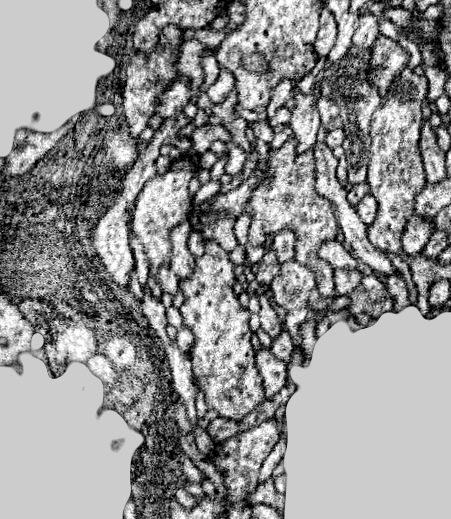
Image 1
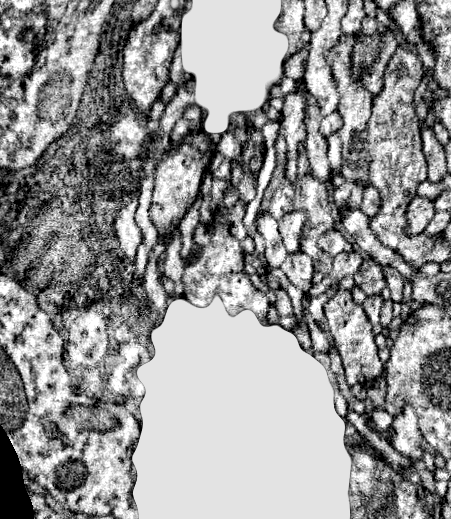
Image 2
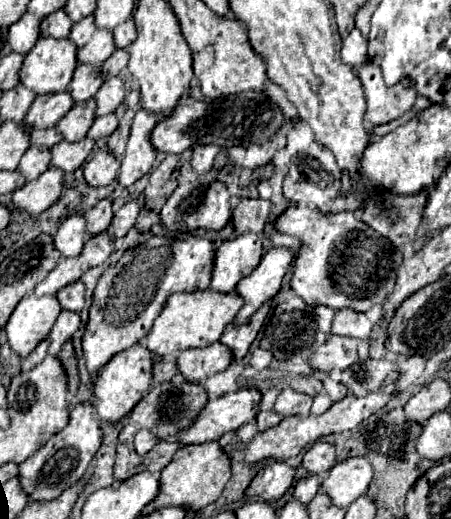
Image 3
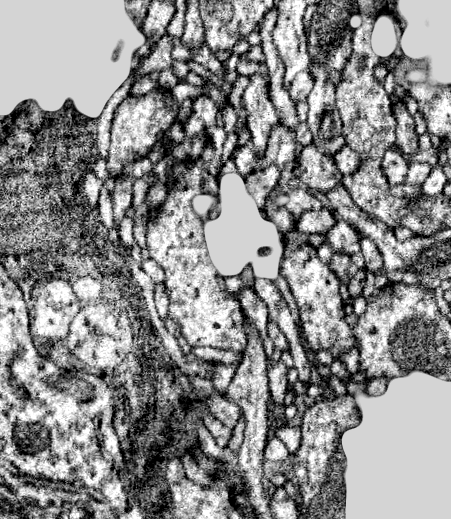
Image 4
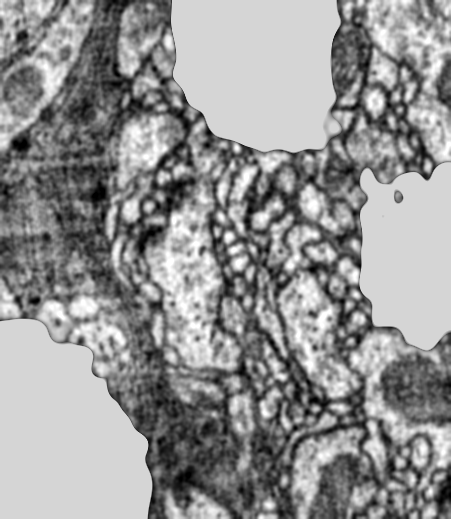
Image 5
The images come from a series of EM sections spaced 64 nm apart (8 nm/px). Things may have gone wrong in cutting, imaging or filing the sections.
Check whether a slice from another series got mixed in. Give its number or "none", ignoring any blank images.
3

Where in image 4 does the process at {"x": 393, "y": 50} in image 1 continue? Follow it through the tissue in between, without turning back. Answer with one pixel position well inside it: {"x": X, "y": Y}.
{"x": 330, "y": 37}

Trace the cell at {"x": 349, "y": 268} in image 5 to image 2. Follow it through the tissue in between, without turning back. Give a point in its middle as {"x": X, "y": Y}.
{"x": 370, "y": 278}

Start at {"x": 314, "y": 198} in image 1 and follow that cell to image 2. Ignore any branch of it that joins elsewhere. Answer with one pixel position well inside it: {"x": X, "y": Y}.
{"x": 309, "y": 196}

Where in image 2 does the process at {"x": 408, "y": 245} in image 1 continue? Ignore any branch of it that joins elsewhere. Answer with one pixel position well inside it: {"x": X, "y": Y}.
{"x": 420, "y": 212}

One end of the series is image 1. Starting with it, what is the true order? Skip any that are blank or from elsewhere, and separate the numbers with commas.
1, 2, 4, 5

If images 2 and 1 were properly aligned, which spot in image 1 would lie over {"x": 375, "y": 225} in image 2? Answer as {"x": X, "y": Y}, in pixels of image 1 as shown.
{"x": 379, "y": 238}

